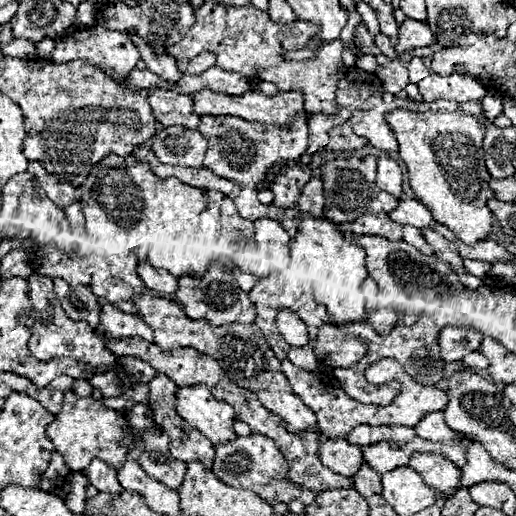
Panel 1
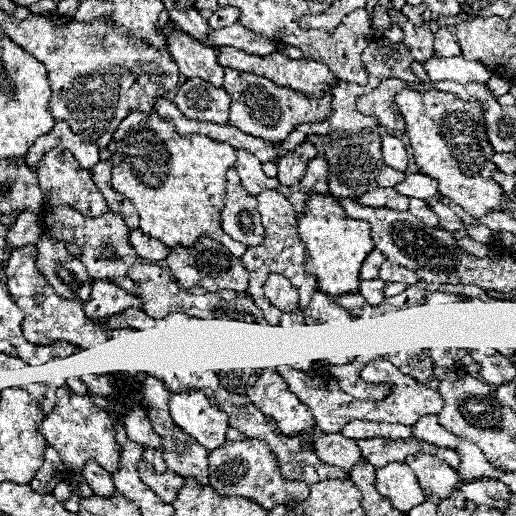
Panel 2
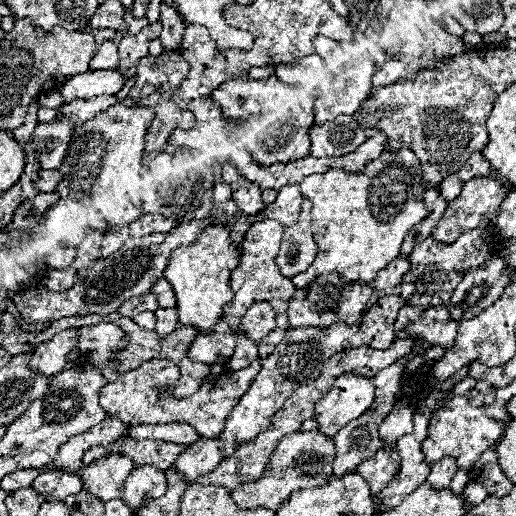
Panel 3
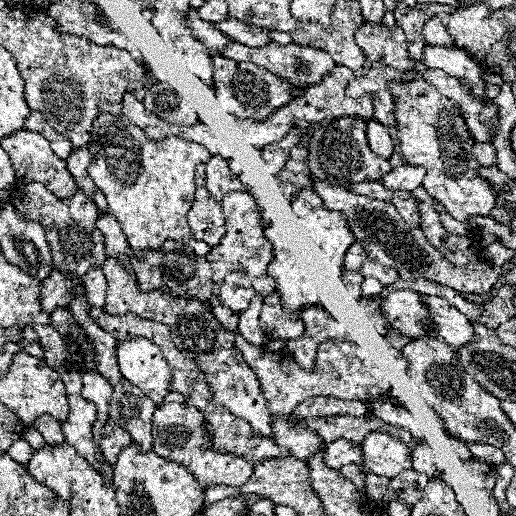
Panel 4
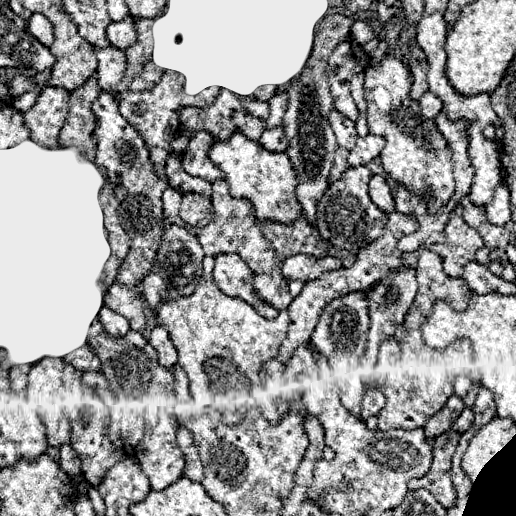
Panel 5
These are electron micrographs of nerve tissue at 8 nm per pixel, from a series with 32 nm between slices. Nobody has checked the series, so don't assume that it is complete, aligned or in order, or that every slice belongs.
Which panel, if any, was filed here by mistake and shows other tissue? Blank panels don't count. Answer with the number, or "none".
none

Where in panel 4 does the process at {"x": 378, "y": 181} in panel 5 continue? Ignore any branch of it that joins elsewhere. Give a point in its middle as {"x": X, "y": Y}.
{"x": 380, "y": 142}

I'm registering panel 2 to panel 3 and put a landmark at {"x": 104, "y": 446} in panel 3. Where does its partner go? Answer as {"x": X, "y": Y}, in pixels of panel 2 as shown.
{"x": 436, "y": 449}

